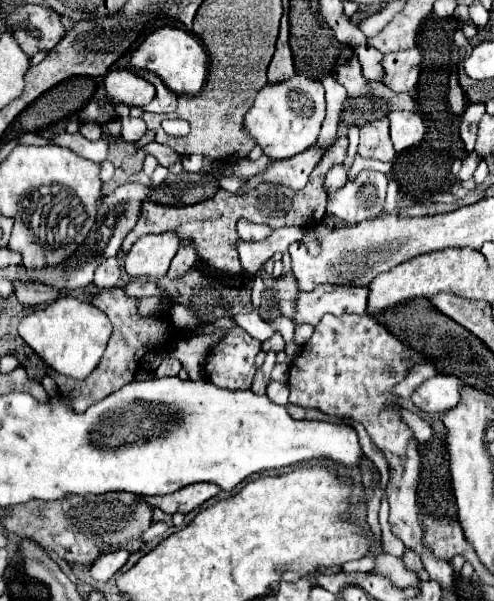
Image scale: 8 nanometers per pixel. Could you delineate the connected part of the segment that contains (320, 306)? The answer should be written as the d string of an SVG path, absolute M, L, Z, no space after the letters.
M322 284L312 292L302 292L296 298L294 324L316 326L324 314L366 314L368 288Z

